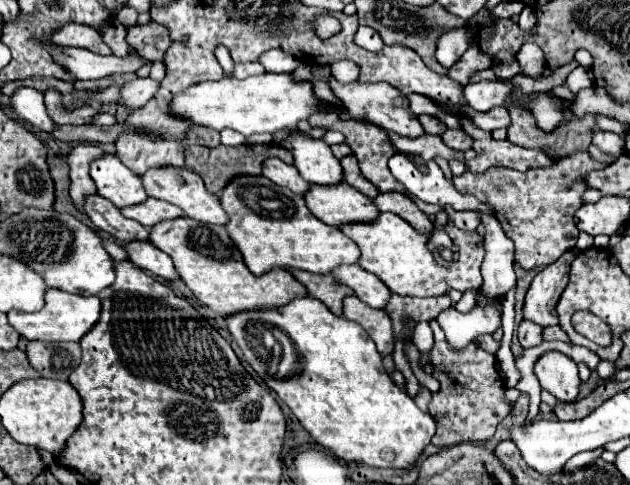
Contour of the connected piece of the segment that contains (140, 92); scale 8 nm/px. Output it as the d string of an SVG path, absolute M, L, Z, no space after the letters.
M136 78L122 88L122 102L130 110L136 110L144 106L158 92L158 88L160 88L160 82L152 78Z

